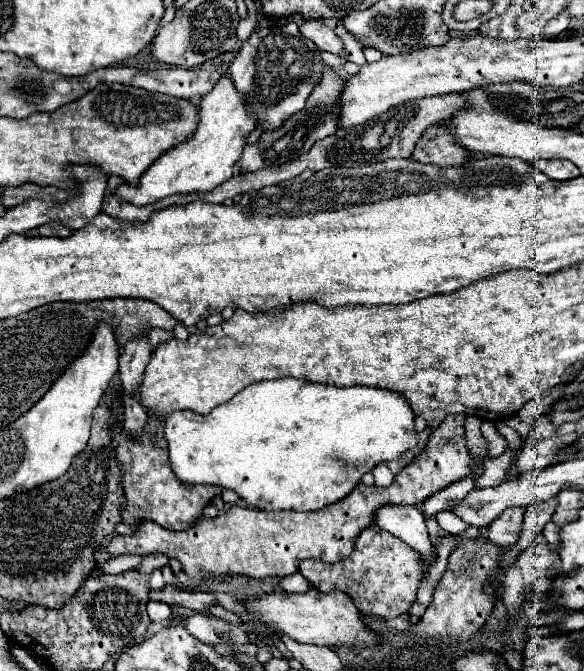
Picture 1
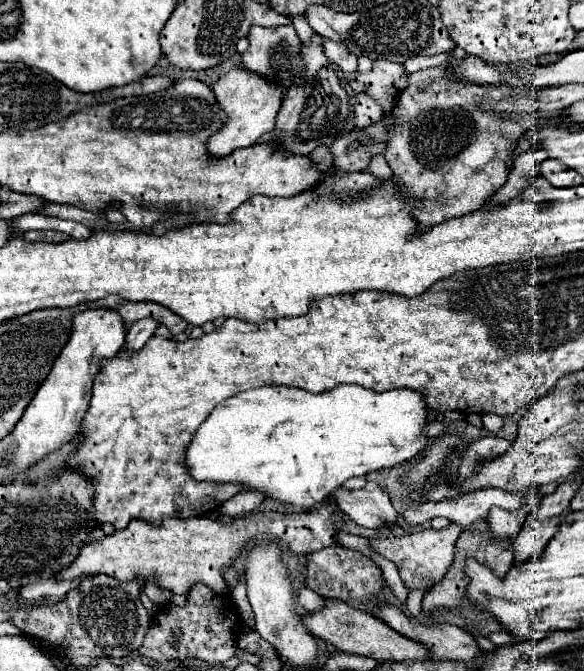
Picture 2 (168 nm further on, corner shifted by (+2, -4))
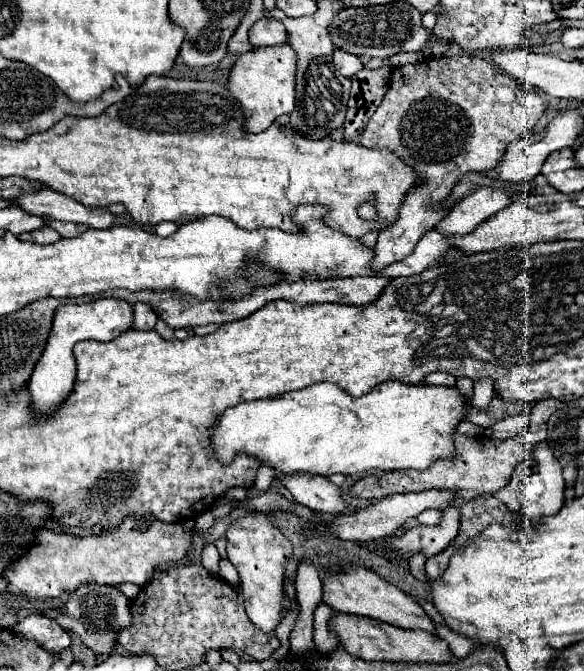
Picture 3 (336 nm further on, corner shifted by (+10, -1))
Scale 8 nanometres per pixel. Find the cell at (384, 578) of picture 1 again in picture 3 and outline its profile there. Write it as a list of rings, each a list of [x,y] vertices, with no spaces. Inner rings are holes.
[[[449,507],[445,509],[439,525],[435,527],[415,525],[407,529],[401,537],[389,537],[389,539],[383,539],[383,543],[399,549],[399,555],[403,559],[409,559],[415,551],[421,551],[427,557],[433,557],[441,553],[457,537],[459,521],[461,521],[461,511],[455,507]]]

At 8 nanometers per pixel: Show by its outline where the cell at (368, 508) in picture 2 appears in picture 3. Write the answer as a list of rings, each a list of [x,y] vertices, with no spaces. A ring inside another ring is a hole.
[[[291,473],[279,475],[281,485],[293,495],[293,499],[311,511],[319,513],[347,513],[347,503],[341,497],[341,489],[329,479],[313,473]]]

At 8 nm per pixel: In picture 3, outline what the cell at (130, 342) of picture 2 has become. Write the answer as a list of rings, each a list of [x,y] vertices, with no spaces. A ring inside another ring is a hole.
[[[137,303],[135,305],[135,321],[133,321],[133,329],[141,329],[141,331],[151,331],[157,323],[157,315],[153,313],[153,309],[145,303]]]

